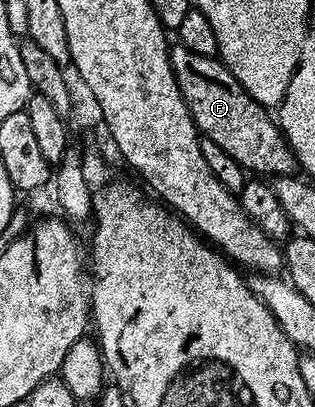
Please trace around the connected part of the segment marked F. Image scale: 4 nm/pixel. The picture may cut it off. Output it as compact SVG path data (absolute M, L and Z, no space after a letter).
M179 45L173 46L170 54L178 89L186 101L186 109L190 109L190 117L197 131L203 138L216 142L221 149L226 149L226 153L230 153L230 157L234 157L234 161L238 161L245 172L255 173L260 177L297 174L296 154L280 131L273 112L254 97L250 97L250 93L246 93L234 73L230 73L230 69L219 58L190 53L190 49Z

